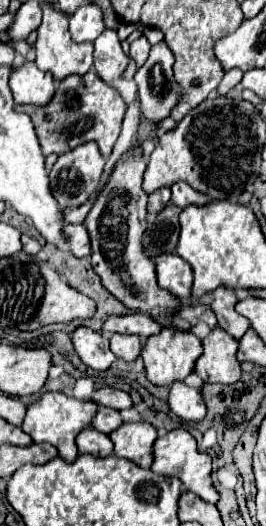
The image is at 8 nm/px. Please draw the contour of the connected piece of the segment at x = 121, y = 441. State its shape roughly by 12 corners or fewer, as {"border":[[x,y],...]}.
{"border":[[124,423],[110,433],[114,455],[152,467],[158,433],[150,423]]}

